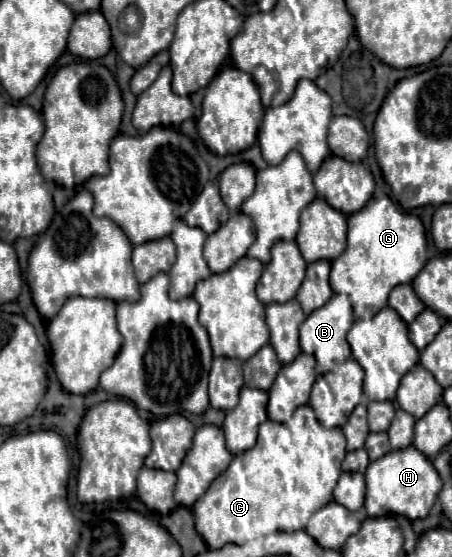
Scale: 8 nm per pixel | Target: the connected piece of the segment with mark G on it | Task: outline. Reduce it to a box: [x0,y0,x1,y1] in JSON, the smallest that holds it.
[331,197,427,319]

